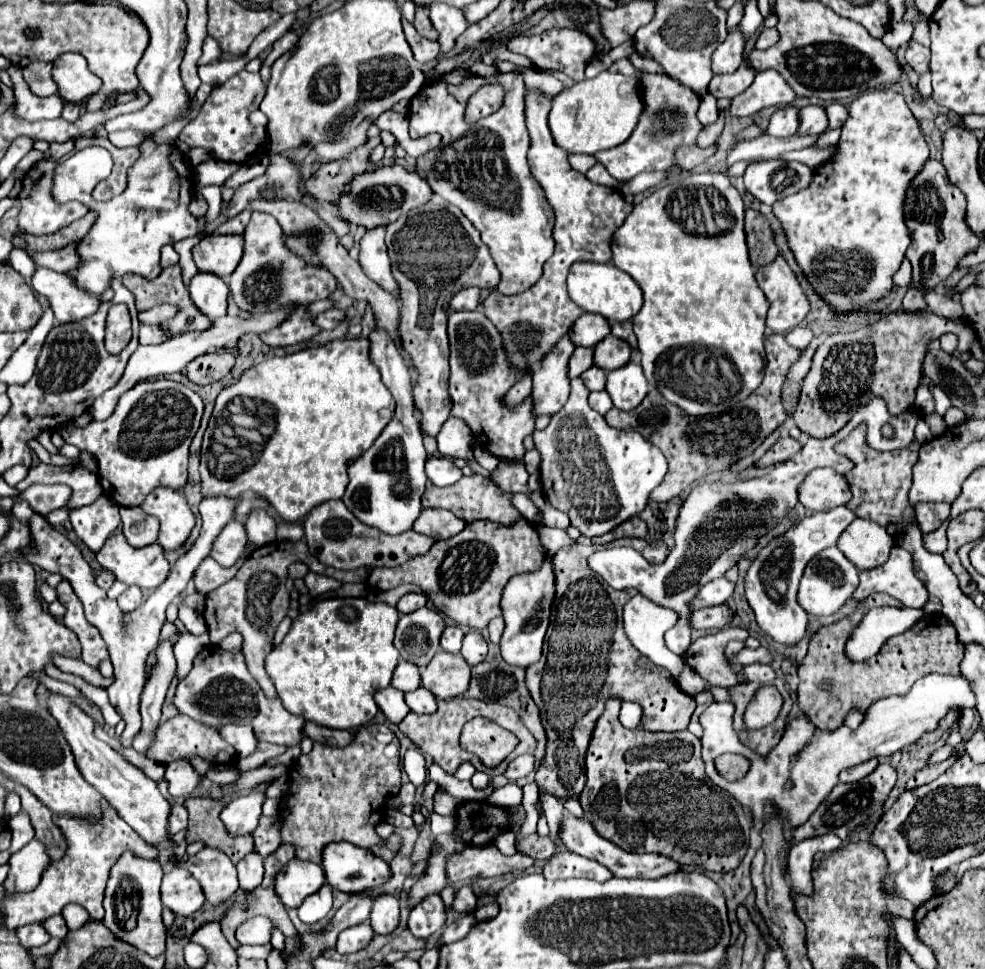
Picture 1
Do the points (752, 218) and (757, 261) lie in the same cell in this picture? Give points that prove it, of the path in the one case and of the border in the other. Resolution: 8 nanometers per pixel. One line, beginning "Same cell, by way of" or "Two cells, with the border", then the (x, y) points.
Same cell, by way of (764, 239)

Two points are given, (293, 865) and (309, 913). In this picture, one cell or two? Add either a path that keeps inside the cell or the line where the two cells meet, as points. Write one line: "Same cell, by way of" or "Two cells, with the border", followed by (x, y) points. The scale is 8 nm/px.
Two cells, with the border (298, 909), (299, 906), (301, 906), (301, 904), (307, 899), (307, 896), (315, 895), (315, 892), (318, 892), (326, 883)

